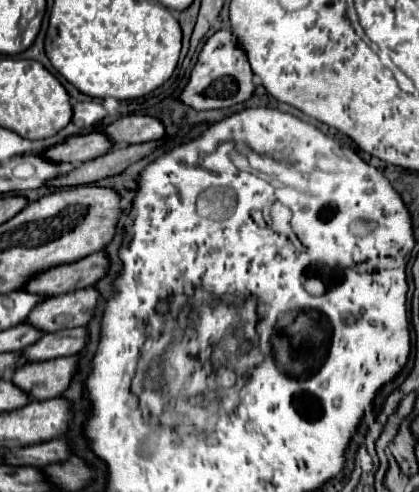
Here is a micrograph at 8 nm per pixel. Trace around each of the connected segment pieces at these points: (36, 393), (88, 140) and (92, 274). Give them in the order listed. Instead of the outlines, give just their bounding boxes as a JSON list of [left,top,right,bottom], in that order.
[[12,357,78,401],[40,131,112,165],[22,253,108,297]]

